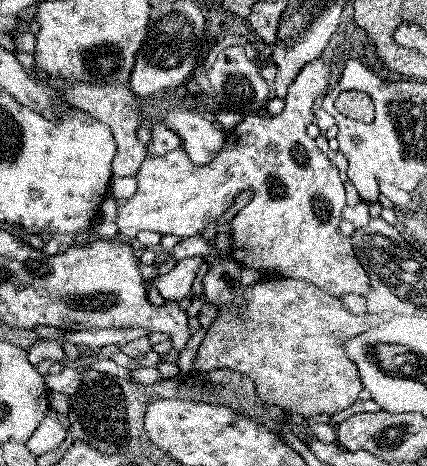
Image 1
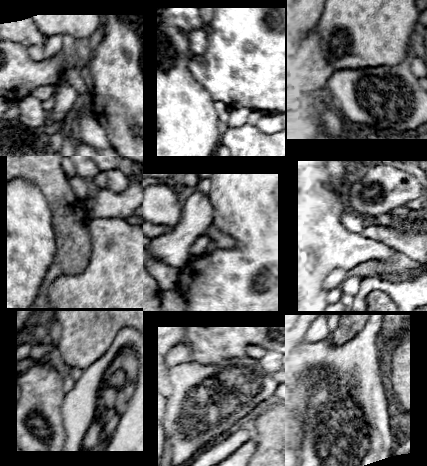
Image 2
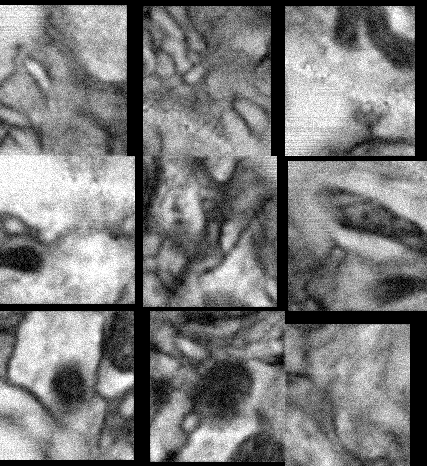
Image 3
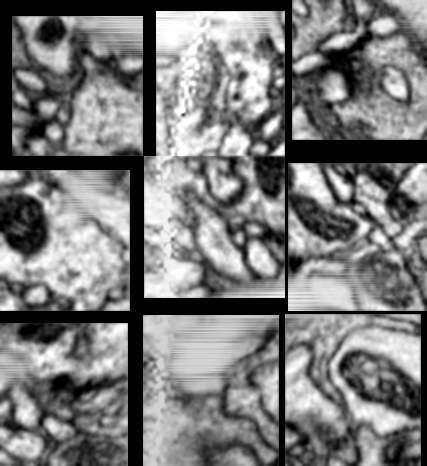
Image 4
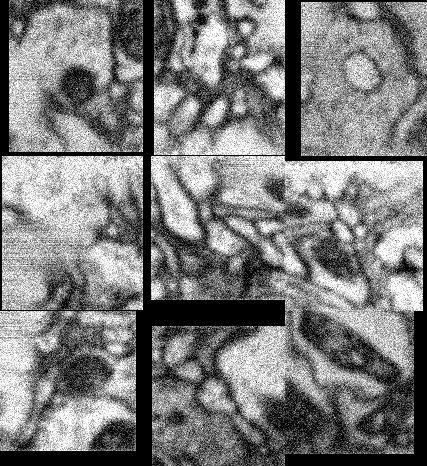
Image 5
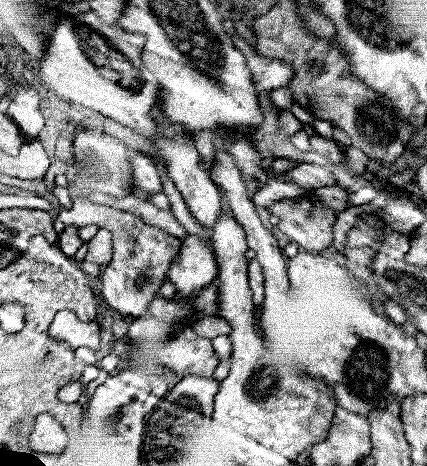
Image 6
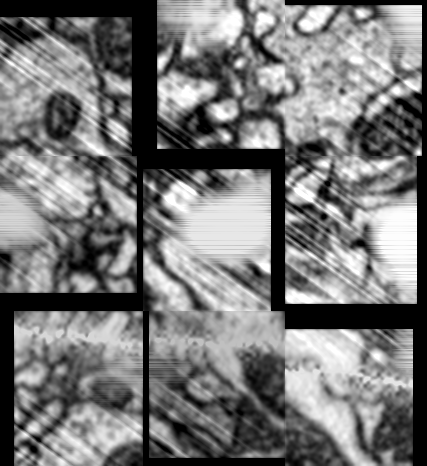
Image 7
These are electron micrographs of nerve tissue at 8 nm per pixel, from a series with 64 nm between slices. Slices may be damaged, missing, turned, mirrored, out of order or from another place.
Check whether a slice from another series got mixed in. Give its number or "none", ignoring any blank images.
none

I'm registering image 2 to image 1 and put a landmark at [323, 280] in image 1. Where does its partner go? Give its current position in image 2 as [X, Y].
[189, 335]

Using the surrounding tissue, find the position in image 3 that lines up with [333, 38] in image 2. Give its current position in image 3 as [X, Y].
[61, 383]

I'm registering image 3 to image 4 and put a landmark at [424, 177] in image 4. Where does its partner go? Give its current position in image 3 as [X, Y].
[72, 152]

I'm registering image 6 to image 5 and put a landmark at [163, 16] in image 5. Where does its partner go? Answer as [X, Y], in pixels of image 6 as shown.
[157, 429]

